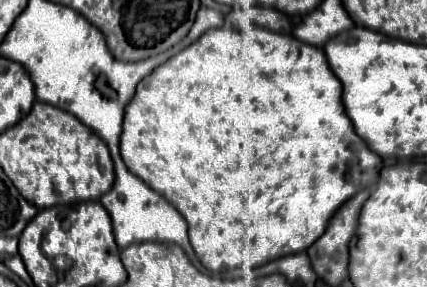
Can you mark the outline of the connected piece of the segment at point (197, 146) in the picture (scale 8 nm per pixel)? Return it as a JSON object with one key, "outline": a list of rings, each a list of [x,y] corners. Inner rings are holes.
{"outline":[[[219,27],[219,29],[211,29],[209,33],[203,33],[195,43],[191,43],[189,47],[185,47],[183,51],[179,51],[175,57],[171,57],[169,61],[165,61],[163,65],[159,65],[157,69],[153,69],[153,73],[149,73],[149,77],[145,77],[139,85],[137,85],[137,93],[133,95],[133,101],[129,101],[129,105],[125,107],[125,119],[123,119],[123,133],[121,133],[121,141],[119,141],[119,149],[121,149],[121,157],[127,165],[127,169],[137,175],[141,181],[145,181],[153,191],[161,193],[175,209],[179,209],[179,213],[185,217],[187,221],[187,227],[189,227],[189,241],[191,241],[191,247],[197,255],[197,259],[201,261],[201,265],[209,271],[223,271],[223,269],[233,269],[233,267],[259,267],[259,265],[265,265],[277,257],[283,257],[283,255],[289,255],[289,253],[297,253],[297,251],[305,251],[313,241],[317,241],[317,237],[321,237],[321,233],[325,231],[327,227],[327,221],[329,217],[349,199],[353,197],[357,191],[361,189],[375,189],[375,183],[377,183],[377,177],[379,177],[379,171],[383,167],[381,163],[381,157],[377,157],[367,145],[365,141],[355,133],[353,129],[353,123],[349,121],[349,117],[345,115],[345,109],[343,109],[343,101],[341,101],[341,85],[337,81],[337,77],[333,75],[333,71],[329,69],[327,65],[327,59],[325,59],[325,53],[313,45],[305,45],[303,41],[297,41],[293,35],[283,35],[283,33],[273,33],[269,29],[261,29],[261,27],[251,27],[247,31],[239,31],[239,29],[231,29],[231,27]]]}

